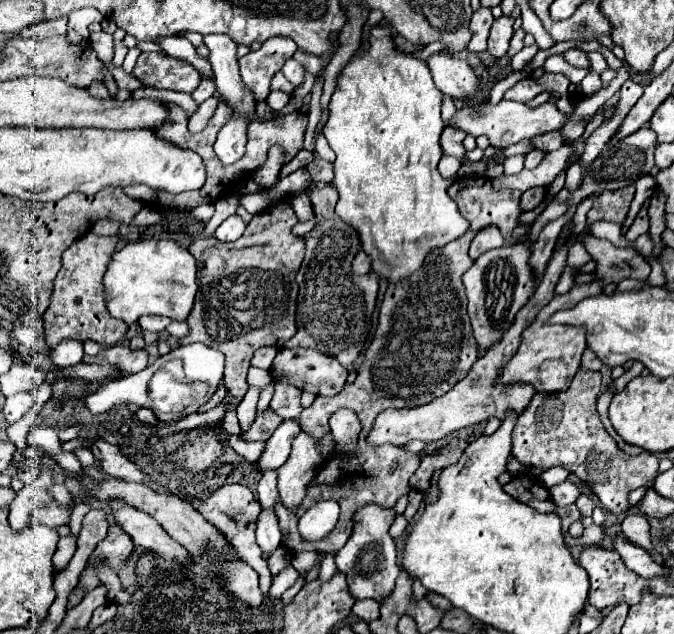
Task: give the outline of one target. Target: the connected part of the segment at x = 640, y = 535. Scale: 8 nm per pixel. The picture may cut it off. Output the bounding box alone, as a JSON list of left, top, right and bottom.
[621,515,651,547]

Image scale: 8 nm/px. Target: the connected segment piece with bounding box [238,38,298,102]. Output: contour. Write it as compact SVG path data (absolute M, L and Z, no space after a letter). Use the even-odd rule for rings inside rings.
M272 38L266 40L258 52L248 52L238 60L240 76L246 88L256 96L256 102L266 100L270 94L272 76L284 66L288 58L292 58L296 50L296 42L288 38Z

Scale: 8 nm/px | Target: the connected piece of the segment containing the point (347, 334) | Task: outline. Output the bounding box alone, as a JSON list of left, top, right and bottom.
[286,182,378,368]

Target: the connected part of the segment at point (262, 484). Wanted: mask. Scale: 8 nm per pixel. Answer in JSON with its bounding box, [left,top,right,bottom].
[257,470,279,508]

